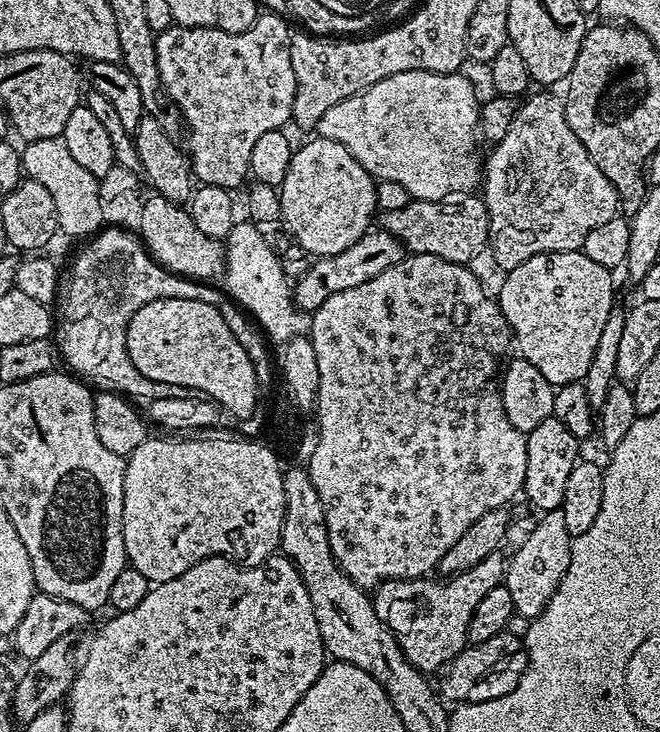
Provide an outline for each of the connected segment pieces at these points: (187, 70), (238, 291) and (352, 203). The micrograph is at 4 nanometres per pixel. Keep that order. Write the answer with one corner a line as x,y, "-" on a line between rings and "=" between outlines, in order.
262,14
256,20
254,26
250,26
250,30
246,30
242,34
226,34
226,30
217,28
182,28
173,26
167,28
165,32
156,33
156,53
158,54
158,74
160,75
160,87
164,89
165,96
176,105
176,109
180,111
183,127
188,128
188,148
186,146
187,155
190,157
191,175
195,177
200,184
209,184
210,186
218,186
219,188
227,188
236,190
236,187
245,179
249,179
250,173
250,150
254,150
254,142
258,142
258,138
262,138
262,134
270,134
271,132
279,132
292,119
292,107
294,106
294,90
296,89
296,79
294,78
294,66
290,66
290,42
292,41
292,32
288,24
280,16
268,16
=
237,221
224,245
225,268
222,281
227,290
225,293
253,318
267,339
281,344
296,336
307,335
313,328
312,315
295,306
292,286
284,274
281,257
274,254
252,222
=
315,138
297,147
290,162
290,170
278,189
280,193
280,216
293,241
309,252
312,258
341,254
373,227
372,215
377,215
376,185
377,181
362,165
342,146
333,140

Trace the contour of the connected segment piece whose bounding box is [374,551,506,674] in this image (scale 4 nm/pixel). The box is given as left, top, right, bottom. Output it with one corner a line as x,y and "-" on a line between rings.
503,551
482,558
478,566
470,566
457,576
432,580
386,580
374,589
378,618
396,636
402,654
423,674
439,673
468,644
470,618
474,609
490,590
504,583
506,556

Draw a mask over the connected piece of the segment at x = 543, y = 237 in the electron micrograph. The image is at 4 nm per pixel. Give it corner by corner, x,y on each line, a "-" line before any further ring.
540,90
537,96
529,95
519,105
505,137
492,148
493,152
489,158
487,156
482,168
482,199
488,211
488,243
494,258
498,258
498,266
506,270
522,266
522,262
543,252
581,251
590,230
610,222
620,208
620,196
614,186
606,174
594,166
594,158
586,154
586,146
582,146
574,130
570,130
563,99
548,92
551,91

